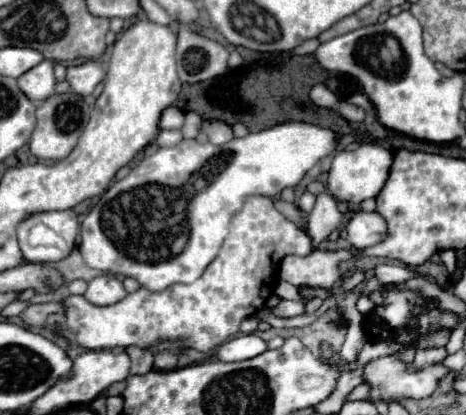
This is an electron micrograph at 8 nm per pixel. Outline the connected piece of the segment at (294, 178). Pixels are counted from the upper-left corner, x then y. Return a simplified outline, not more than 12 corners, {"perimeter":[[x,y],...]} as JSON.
{"perimeter":[[283,122],[141,160],[81,224],[87,266],[195,282],[249,196],[337,148]]}

